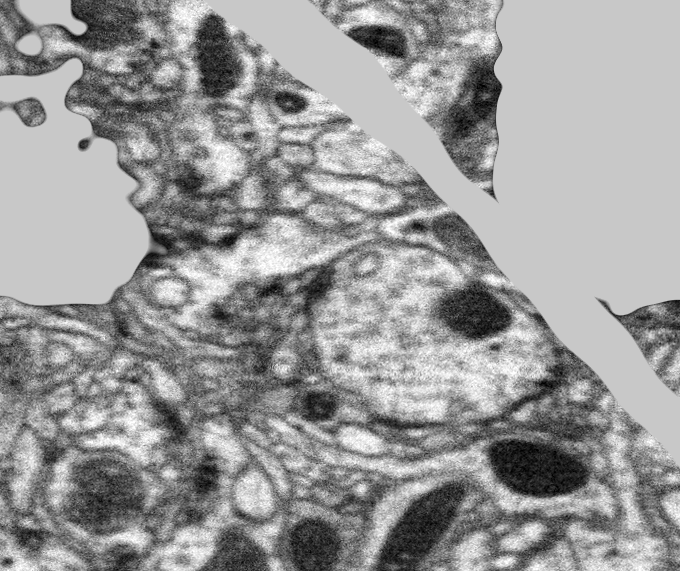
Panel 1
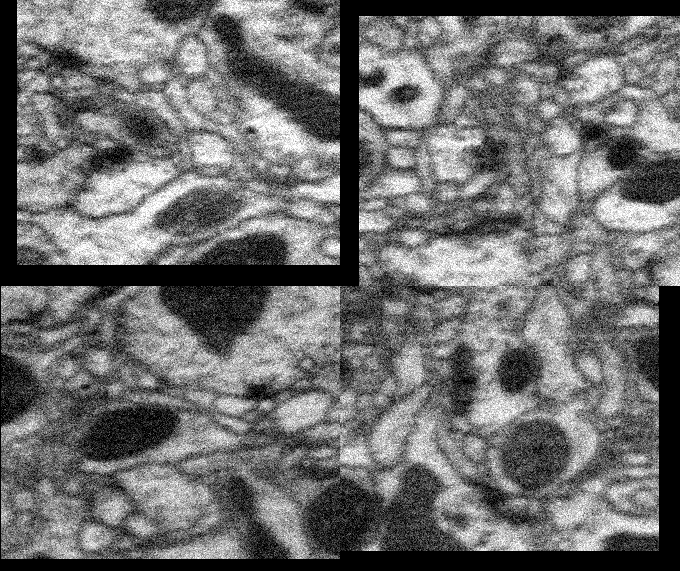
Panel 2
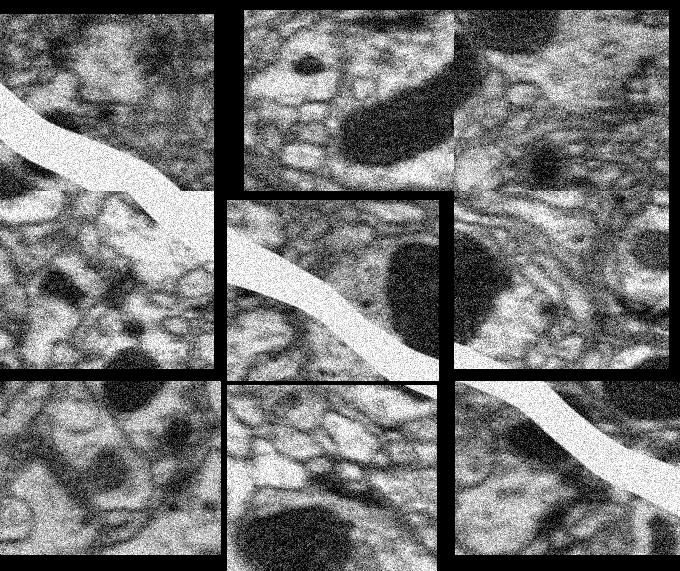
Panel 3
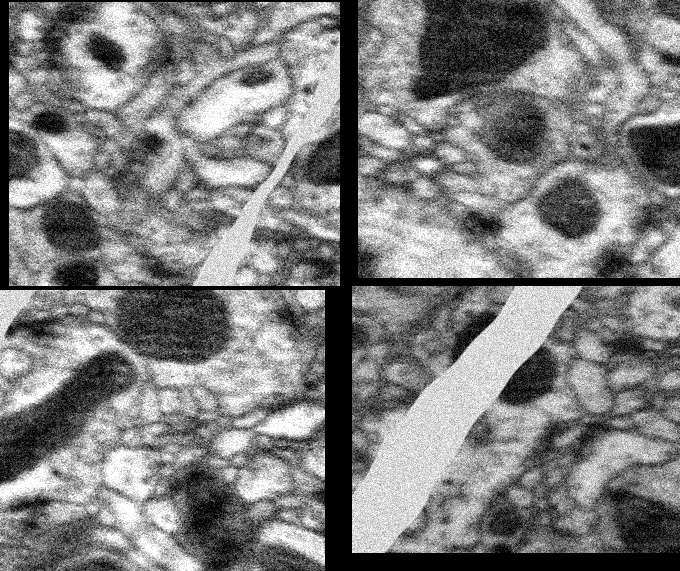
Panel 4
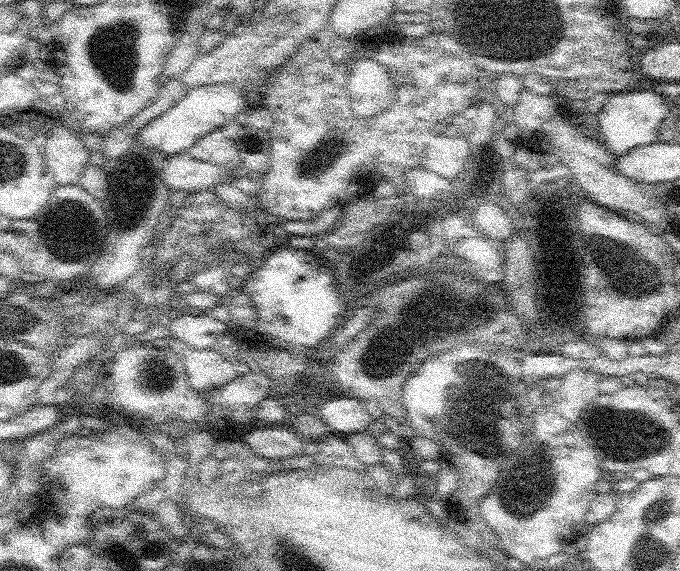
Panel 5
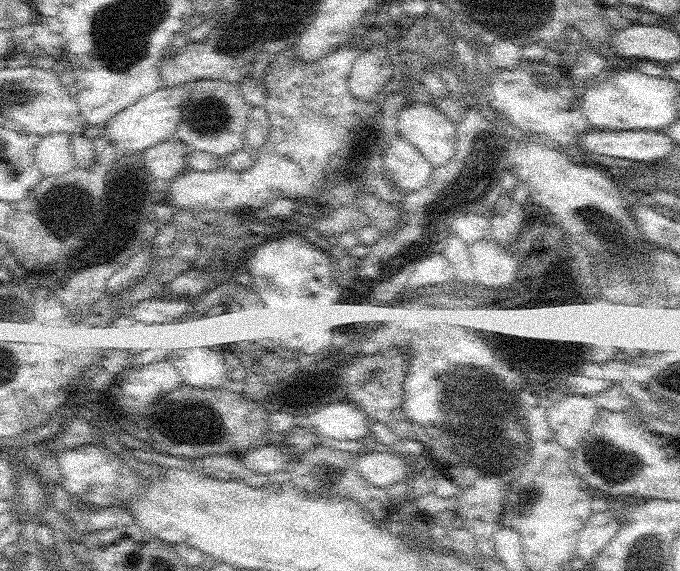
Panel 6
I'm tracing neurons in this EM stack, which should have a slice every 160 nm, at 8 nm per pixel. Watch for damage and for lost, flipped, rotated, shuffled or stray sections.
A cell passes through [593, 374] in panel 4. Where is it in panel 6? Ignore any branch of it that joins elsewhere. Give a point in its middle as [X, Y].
[202, 368]

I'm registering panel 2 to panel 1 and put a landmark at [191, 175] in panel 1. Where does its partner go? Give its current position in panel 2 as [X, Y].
[486, 169]

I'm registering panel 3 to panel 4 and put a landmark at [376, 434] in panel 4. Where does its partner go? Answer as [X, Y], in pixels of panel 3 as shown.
[30, 473]

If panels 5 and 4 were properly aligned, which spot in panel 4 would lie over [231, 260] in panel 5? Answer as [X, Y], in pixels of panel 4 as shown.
[252, 270]

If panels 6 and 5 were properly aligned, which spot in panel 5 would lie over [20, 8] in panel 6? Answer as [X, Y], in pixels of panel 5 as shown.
[20, 15]

